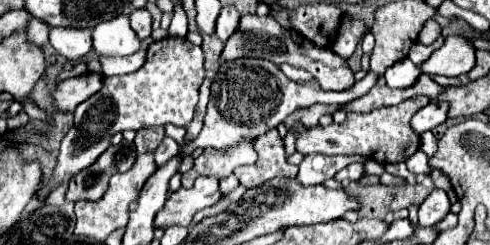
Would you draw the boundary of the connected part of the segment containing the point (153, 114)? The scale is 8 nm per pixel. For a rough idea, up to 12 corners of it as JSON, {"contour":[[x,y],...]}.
{"contour":[[153,42],[137,72],[105,78],[77,106],[51,184],[75,176],[117,132],[187,126],[203,50]]}

